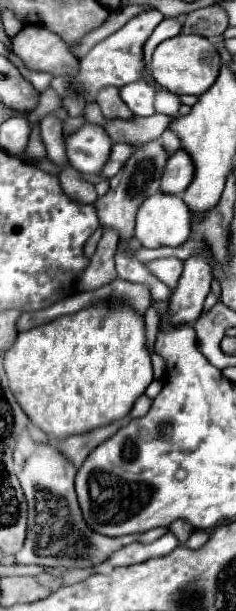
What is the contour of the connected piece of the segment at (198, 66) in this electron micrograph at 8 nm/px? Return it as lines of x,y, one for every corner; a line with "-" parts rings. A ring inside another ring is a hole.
178,34
170,40
164,40
154,50
152,62
150,62
152,76
170,92
182,96
182,94
204,94
218,78
220,74
220,56
214,44
204,36
186,36

